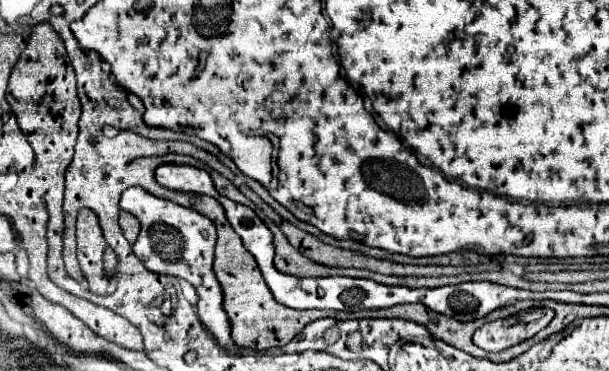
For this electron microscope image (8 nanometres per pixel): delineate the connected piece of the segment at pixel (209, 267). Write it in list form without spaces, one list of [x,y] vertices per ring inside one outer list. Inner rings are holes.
[[[141,187],[127,189],[121,195],[119,205],[123,211],[135,215],[141,223],[141,233],[137,241],[133,243],[133,253],[141,259],[141,263],[153,273],[173,275],[173,277],[189,281],[199,295],[199,301],[195,307],[197,307],[197,315],[201,323],[227,351],[239,351],[231,339],[227,315],[223,313],[221,285],[213,275],[213,249],[217,241],[215,225],[207,217],[199,215],[197,211],[179,207],[177,203],[167,201],[167,199],[159,199]]]

